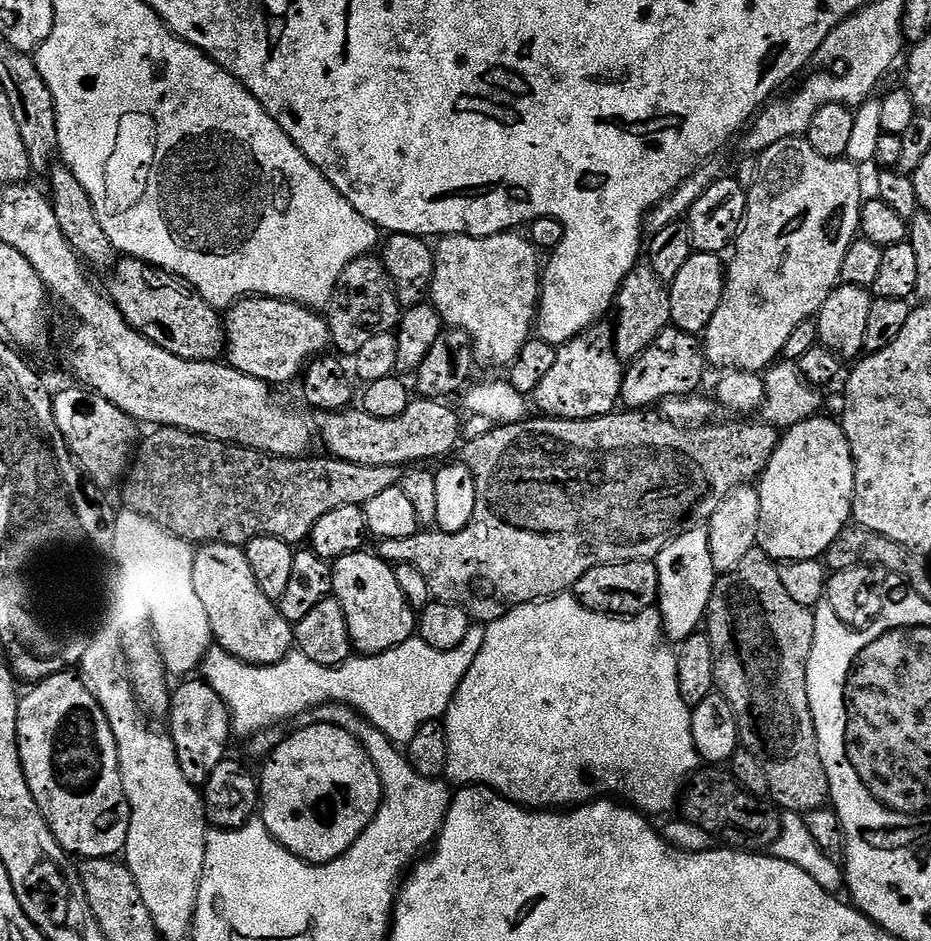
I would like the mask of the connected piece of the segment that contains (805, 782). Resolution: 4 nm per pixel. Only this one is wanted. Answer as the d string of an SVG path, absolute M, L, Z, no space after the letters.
M752 548L734 570L717 579L708 603L706 634L714 652L714 688L730 702L738 722L738 734L743 751L754 754L766 770L766 782L771 799L784 812L805 813L823 808L829 803L828 779L818 750L814 718L806 686L806 670L810 650L814 646L813 609L798 606L778 579L777 561L760 549Z

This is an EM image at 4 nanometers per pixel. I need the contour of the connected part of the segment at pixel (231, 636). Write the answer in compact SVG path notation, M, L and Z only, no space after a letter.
M202 544L194 551L194 591L210 618L212 639L247 664L266 666L287 658L294 648L294 625L282 618L277 601L266 598L239 544Z

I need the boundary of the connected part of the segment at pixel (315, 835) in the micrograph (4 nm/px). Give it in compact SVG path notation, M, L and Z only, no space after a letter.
M315 722L309 728L300 728L293 736L273 747L264 764L264 773L259 773L260 802L259 819L264 821L268 833L290 850L300 860L310 864L328 864L334 858L346 854L354 842L370 826L374 814L380 808L380 796L384 792L374 770L374 762L362 744L336 724Z

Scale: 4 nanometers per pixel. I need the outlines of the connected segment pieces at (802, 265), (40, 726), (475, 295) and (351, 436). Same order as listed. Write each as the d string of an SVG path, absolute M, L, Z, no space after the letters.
M794 136L782 138L766 151L758 156L756 165L758 174L754 178L754 186L747 189L748 205L744 211L744 221L740 223L740 231L737 232L734 241L734 251L731 253L732 261L727 261L726 275L724 277L724 293L721 302L710 318L708 327L702 333L702 347L705 361L712 364L716 370L727 370L729 368L741 368L747 372L763 373L769 366L781 359L786 342L790 334L798 325L807 320L813 319L819 313L820 307L830 298L830 294L840 284L840 271L842 261L846 258L846 250L850 250L853 240L857 239L860 231L860 208L865 202L866 193L860 185L861 169L847 158L835 160L834 158L822 158L808 144L807 139Z
M72 670L48 676L29 688L32 689L23 693L18 710L18 750L30 794L34 794L38 810L42 810L61 848L73 857L90 860L103 856L119 857L128 837L130 810L124 797L118 746L114 742L110 722L106 722L106 714L102 714L102 706L98 706L94 694L90 694L84 681Z
M516 230L499 232L493 236L446 236L439 241L440 245L434 248L434 272L430 277L430 292L432 288L432 297L430 303L432 307L438 310L441 320L449 328L460 328L466 334L470 334L472 339L472 354L477 365L489 364L490 367L496 368L511 364L513 358L518 354L518 350L522 350L522 346L533 335L534 325L536 323L536 313L540 303L540 285L542 283L542 260L538 257L538 249L528 241L527 235L521 234Z
M413 399L398 414L398 418L374 418L362 410L345 410L342 412L325 412L319 417L318 440L328 447L327 455L337 460L365 464L366 466L416 466L421 462L432 462L438 456L450 451L462 440L462 416L459 411L447 408L447 403L438 400Z

